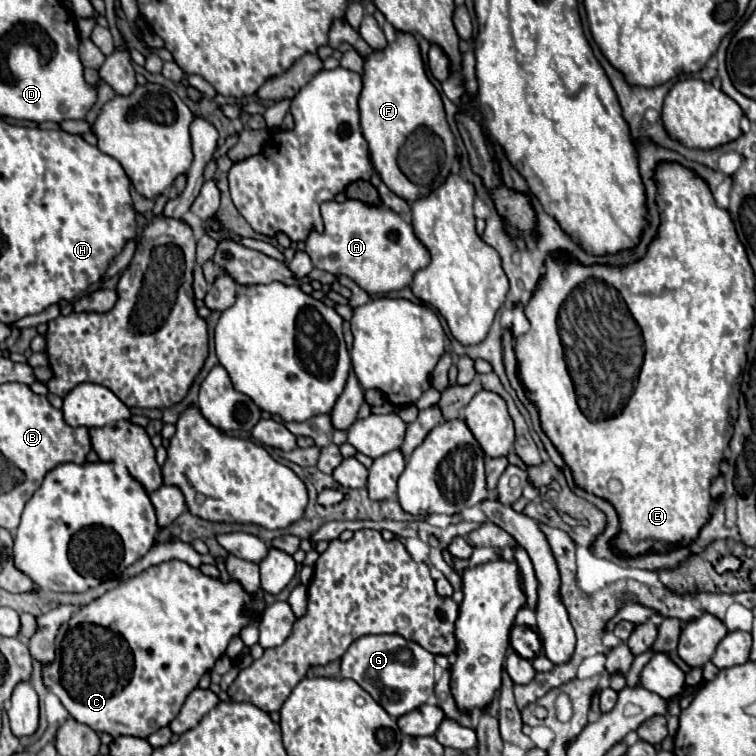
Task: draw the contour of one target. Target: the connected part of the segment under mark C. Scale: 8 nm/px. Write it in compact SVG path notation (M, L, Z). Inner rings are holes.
M167 560L167 562L161 562L157 566L151 566L147 570L143 570L141 574L129 578L127 582L121 582L119 586L115 586L113 590L107 590L103 596L95 598L93 602L81 606L65 624L61 624L59 632L57 632L57 638L55 638L55 648L61 650L57 656L57 660L51 664L43 664L43 670L41 670L41 676L43 676L43 684L49 692L53 692L61 704L65 706L65 710L81 724L87 724L91 730L95 732L107 732L111 736L139 736L139 738L147 738L149 734L157 732L159 728L163 726L169 726L169 722L179 714L185 698L189 696L189 692L193 692L201 680L203 674L207 674L215 662L225 654L229 642L241 634L241 630L245 626L249 626L253 622L253 618L261 616L265 612L267 604L265 600L259 596L259 594L251 594L247 592L237 580L229 580L229 582L221 582L221 578L211 578L207 574L203 574L199 568L193 568L189 566L187 562L181 562L181 560Z

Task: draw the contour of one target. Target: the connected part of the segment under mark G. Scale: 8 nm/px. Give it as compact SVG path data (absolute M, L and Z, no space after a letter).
M397 634L361 636L341 658L341 676L355 680L395 718L427 702L435 688L433 668L435 658L431 652L425 652L417 642L409 642Z

